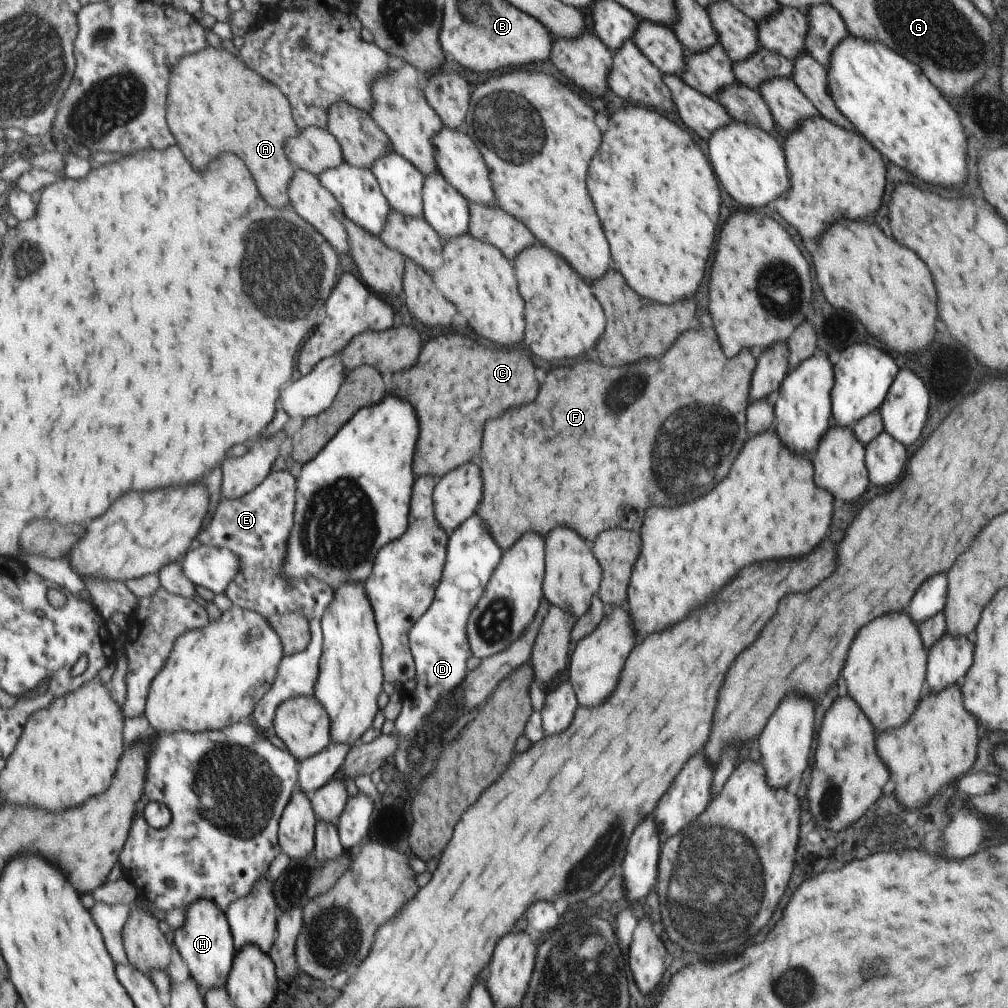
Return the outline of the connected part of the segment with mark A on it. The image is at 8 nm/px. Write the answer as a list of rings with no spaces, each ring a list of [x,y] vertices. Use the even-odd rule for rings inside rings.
[[[207,46],[197,54],[183,56],[171,72],[169,107],[166,112],[168,124],[171,132],[174,132],[177,145],[187,152],[187,158],[191,164],[195,164],[195,168],[199,168],[199,172],[207,170],[211,162],[223,156],[223,152],[235,152],[251,168],[261,196],[271,206],[285,208],[291,205],[289,188],[296,169],[287,156],[286,143],[293,136],[299,136],[301,129],[294,119],[292,104],[286,93],[239,57],[241,60],[222,46]]]

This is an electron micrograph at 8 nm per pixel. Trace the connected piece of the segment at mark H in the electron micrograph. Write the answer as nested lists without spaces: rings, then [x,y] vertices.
[[[197,900],[191,907],[185,908],[185,924],[174,932],[174,944],[203,996],[211,988],[226,988],[238,950],[227,914],[215,900]]]

